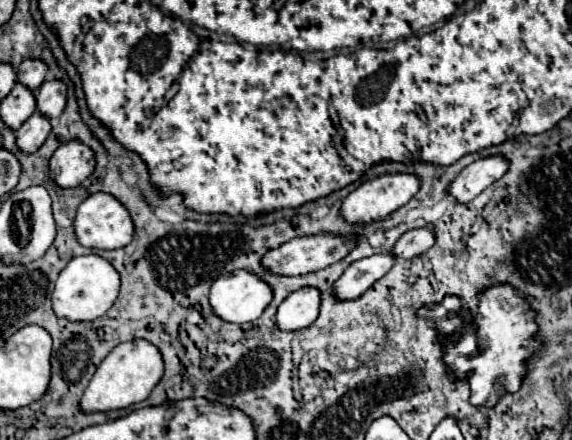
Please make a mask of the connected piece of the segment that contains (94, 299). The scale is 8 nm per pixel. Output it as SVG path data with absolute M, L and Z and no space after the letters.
M97 253L79 255L71 259L69 265L59 273L59 279L51 295L53 309L59 317L67 317L71 321L93 321L111 309L111 305L119 297L119 287L121 277L107 259L103 259Z

